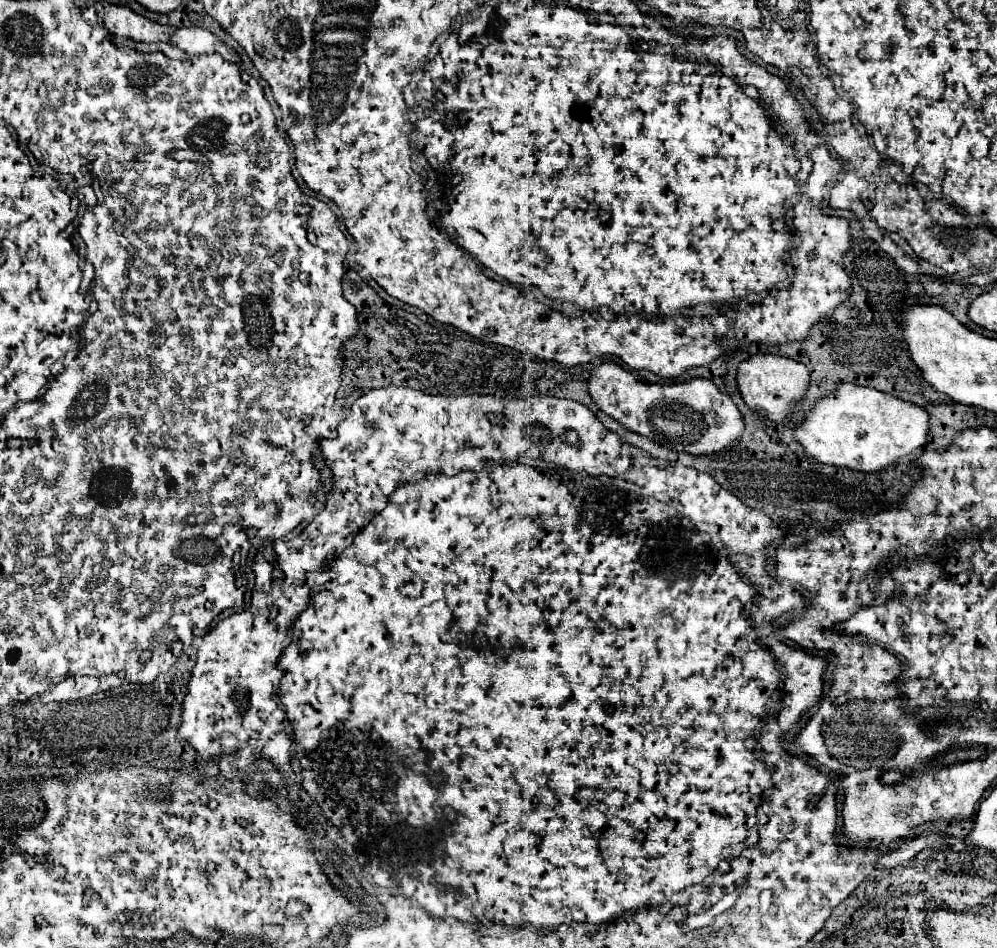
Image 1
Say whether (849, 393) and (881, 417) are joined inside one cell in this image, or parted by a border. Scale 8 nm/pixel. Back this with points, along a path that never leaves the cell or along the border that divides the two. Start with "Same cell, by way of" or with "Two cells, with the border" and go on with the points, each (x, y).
Same cell, by way of (858, 410)

